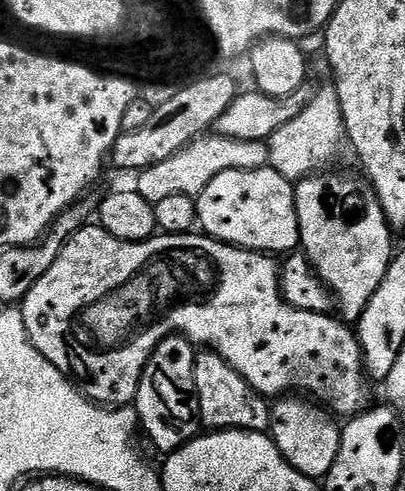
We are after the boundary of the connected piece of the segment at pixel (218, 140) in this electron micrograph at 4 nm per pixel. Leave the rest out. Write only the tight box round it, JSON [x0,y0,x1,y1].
[133,132,268,203]

